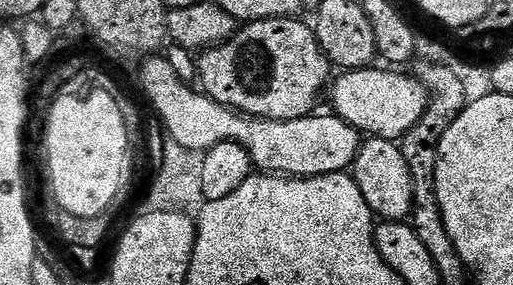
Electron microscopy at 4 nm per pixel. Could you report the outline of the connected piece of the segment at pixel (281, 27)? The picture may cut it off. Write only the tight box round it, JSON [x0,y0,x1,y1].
[197,16,332,120]

